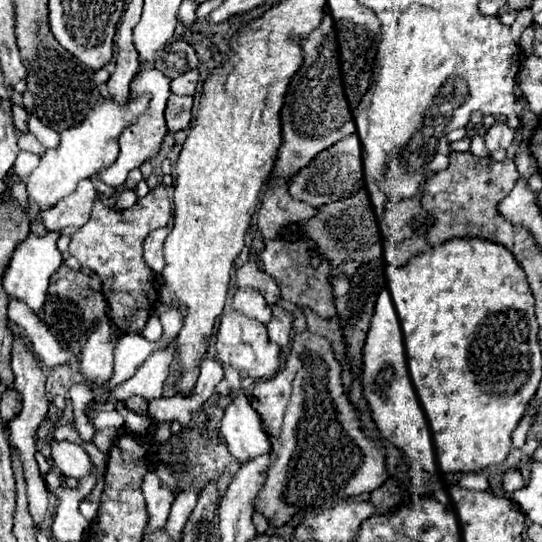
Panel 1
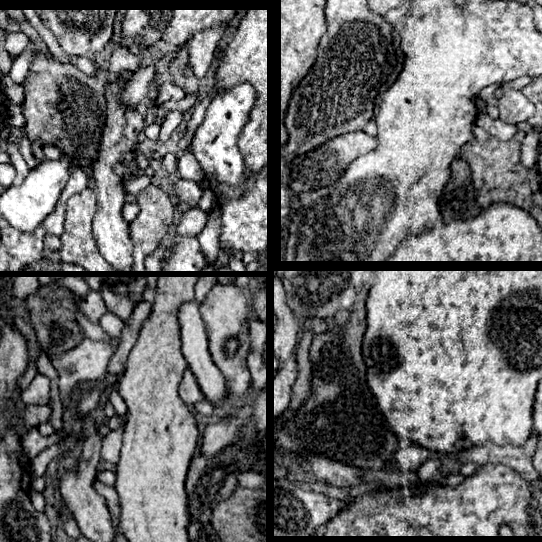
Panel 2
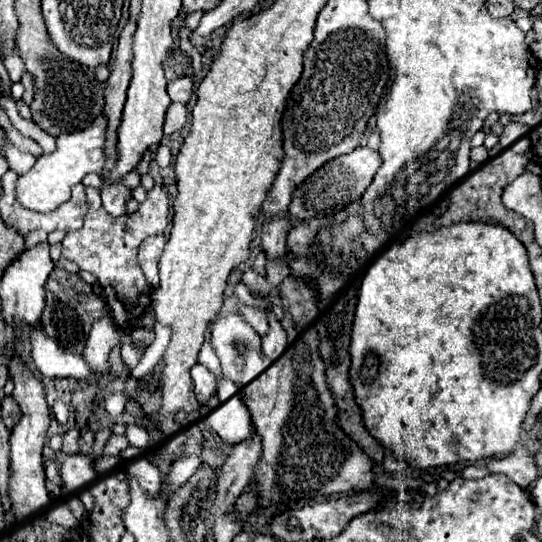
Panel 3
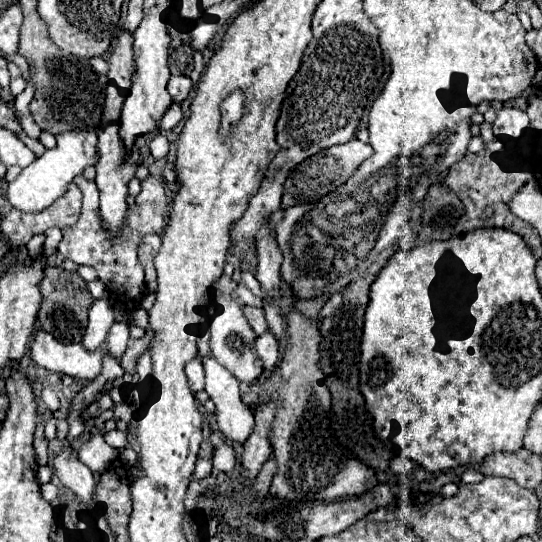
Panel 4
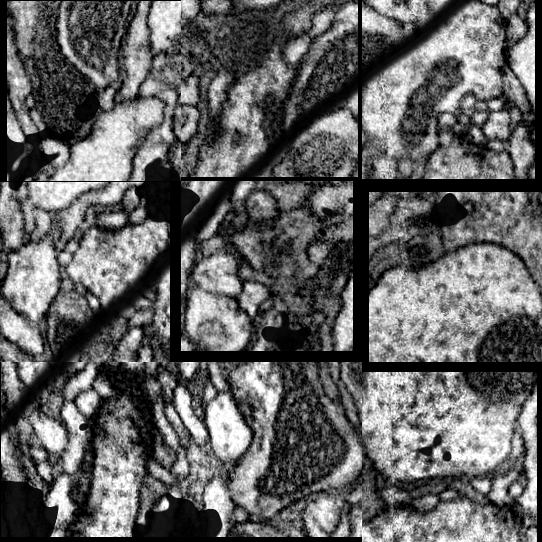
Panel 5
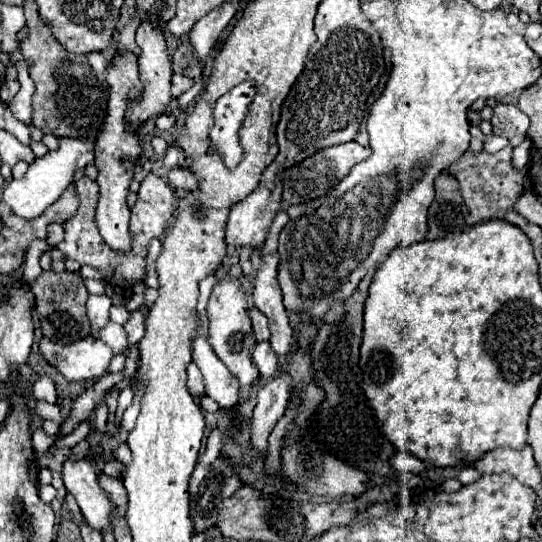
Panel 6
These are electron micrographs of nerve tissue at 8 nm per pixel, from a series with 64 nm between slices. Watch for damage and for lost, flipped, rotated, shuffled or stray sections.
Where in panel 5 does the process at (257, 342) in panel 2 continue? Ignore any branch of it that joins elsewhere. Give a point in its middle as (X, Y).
(220, 274)

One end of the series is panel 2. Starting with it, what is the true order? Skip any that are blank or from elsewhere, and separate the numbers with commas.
2, 6, 4, 3, 1, 5

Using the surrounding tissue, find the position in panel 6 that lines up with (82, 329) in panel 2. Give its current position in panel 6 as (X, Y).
(87, 324)

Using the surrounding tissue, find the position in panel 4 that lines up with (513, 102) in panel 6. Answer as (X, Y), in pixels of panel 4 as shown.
(513, 102)

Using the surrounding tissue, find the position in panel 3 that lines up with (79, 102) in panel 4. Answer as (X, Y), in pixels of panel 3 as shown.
(82, 106)

